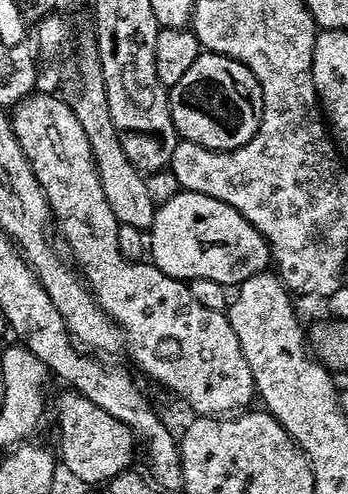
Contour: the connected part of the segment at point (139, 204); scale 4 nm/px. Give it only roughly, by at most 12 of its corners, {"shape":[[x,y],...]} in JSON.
{"shape":[[93,42],[62,96],[86,132],[116,221],[141,231],[155,205],[110,118]]}

